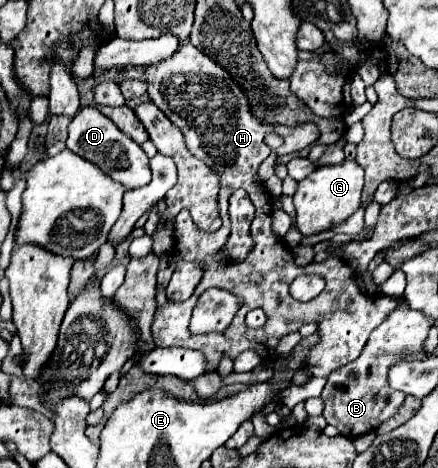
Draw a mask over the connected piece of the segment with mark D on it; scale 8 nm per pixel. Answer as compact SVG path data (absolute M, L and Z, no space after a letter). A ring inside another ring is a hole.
M80 108L80 112L74 116L74 120L68 126L68 140L66 146L82 156L84 160L96 164L100 170L104 170L104 174L108 174L112 180L124 184L124 190L132 190L132 188L140 188L146 186L150 182L150 166L148 166L148 156L144 154L144 150L132 142L128 136L124 136L114 122L110 122L104 114L100 114L96 108Z

